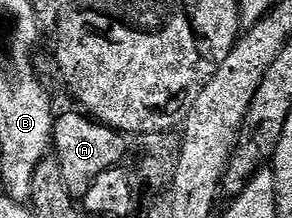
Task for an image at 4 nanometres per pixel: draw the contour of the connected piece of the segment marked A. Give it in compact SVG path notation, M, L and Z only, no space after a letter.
M82 112L58 114L53 124L52 146L60 163L60 173L67 191L74 199L85 196L95 177L118 166L125 155L126 139L112 127L89 118Z

